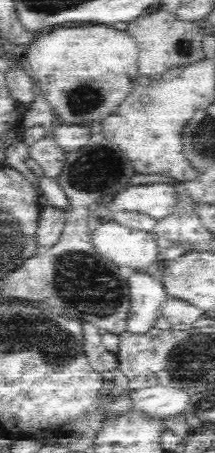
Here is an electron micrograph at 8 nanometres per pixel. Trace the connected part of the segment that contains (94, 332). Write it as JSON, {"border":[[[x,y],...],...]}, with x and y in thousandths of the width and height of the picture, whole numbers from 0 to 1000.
{"border":[[[419,709],[381,713],[381,731],[391,731],[391,775],[409,784],[419,806],[437,810],[437,819],[474,823],[474,819],[521,819],[549,801],[549,788],[512,784],[484,766],[474,766],[474,735],[447,717],[428,717]]]}

